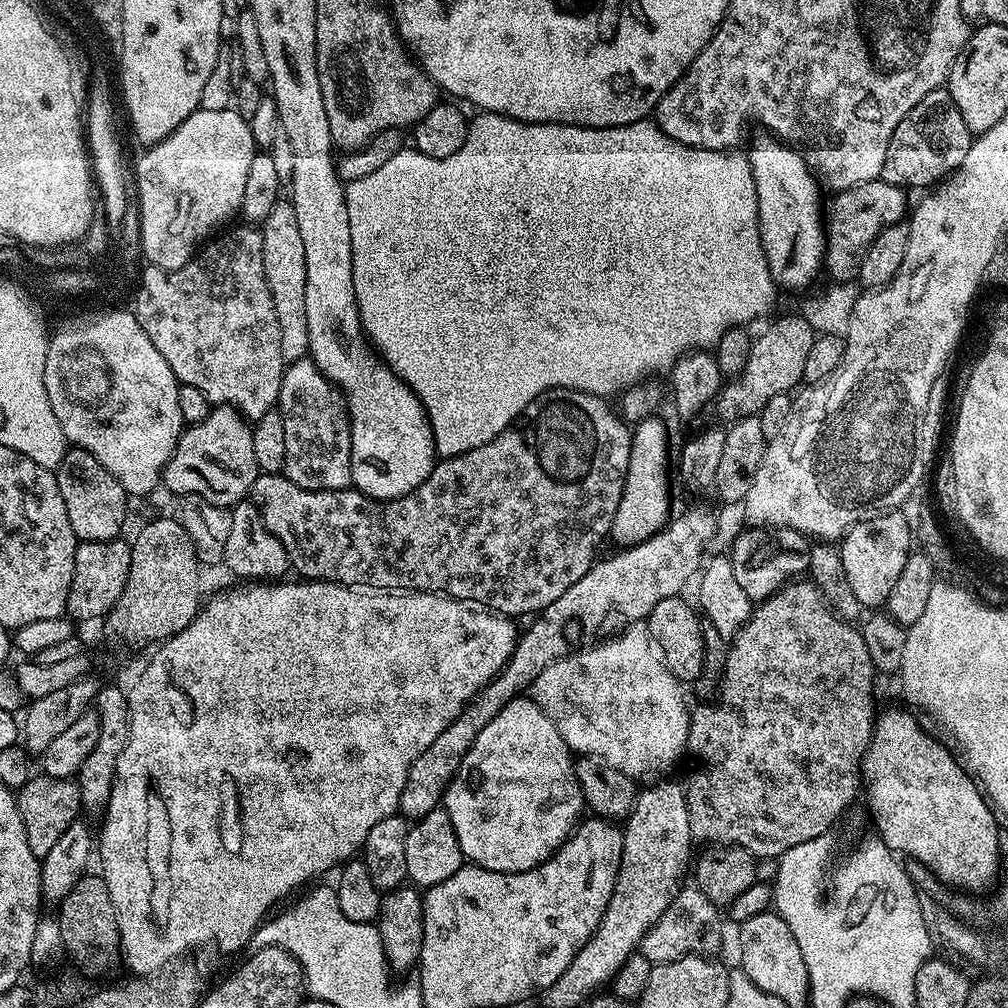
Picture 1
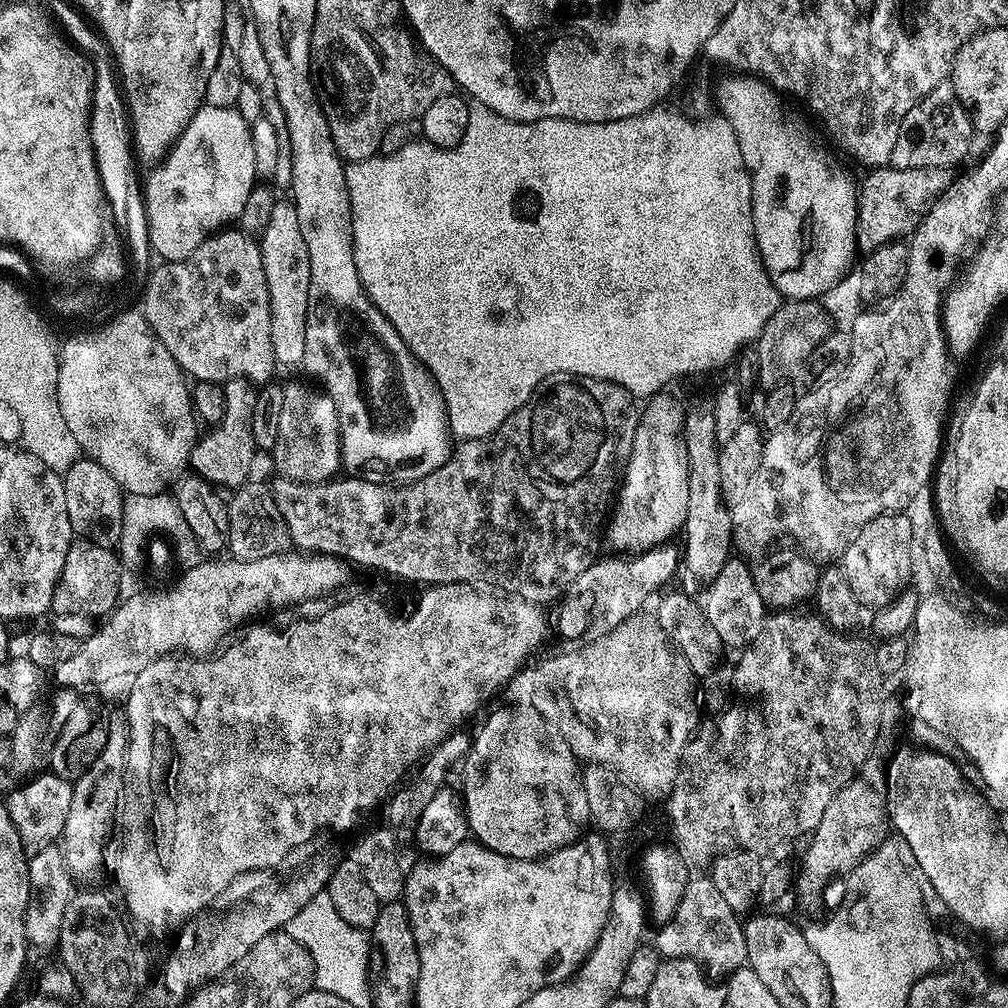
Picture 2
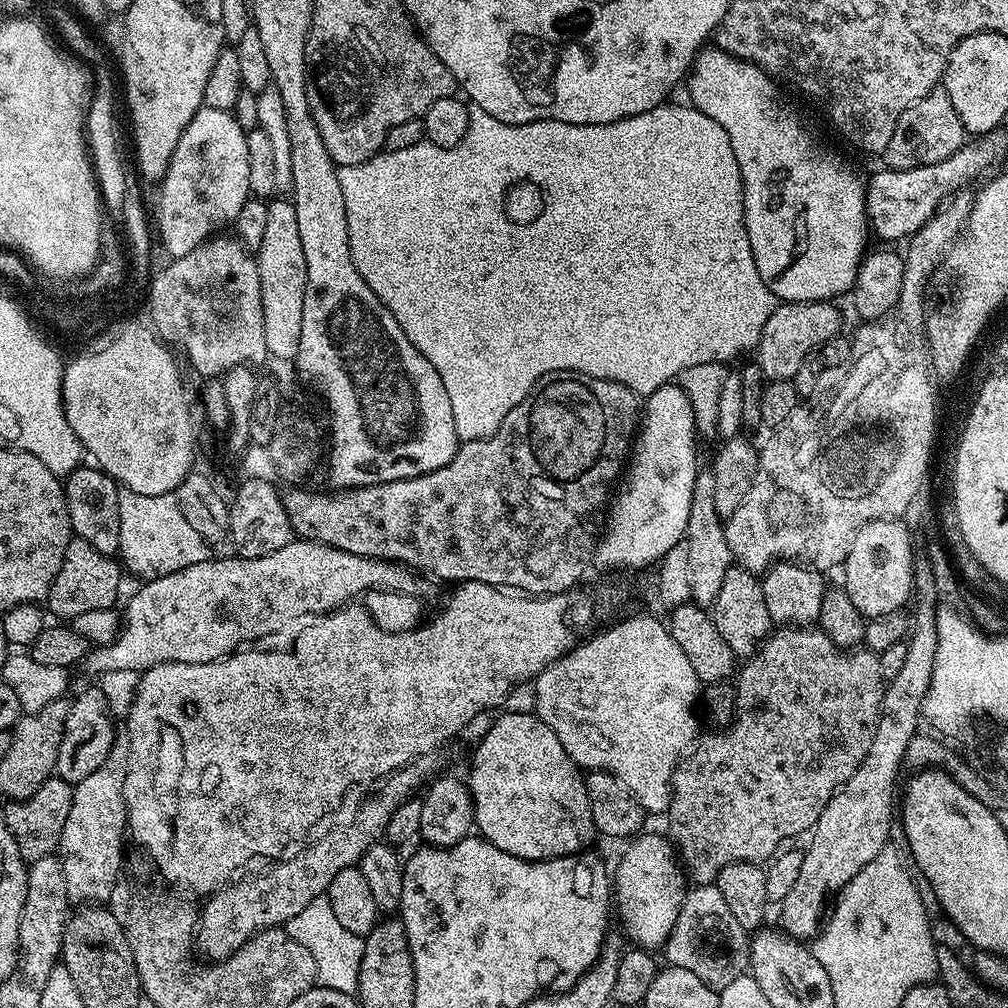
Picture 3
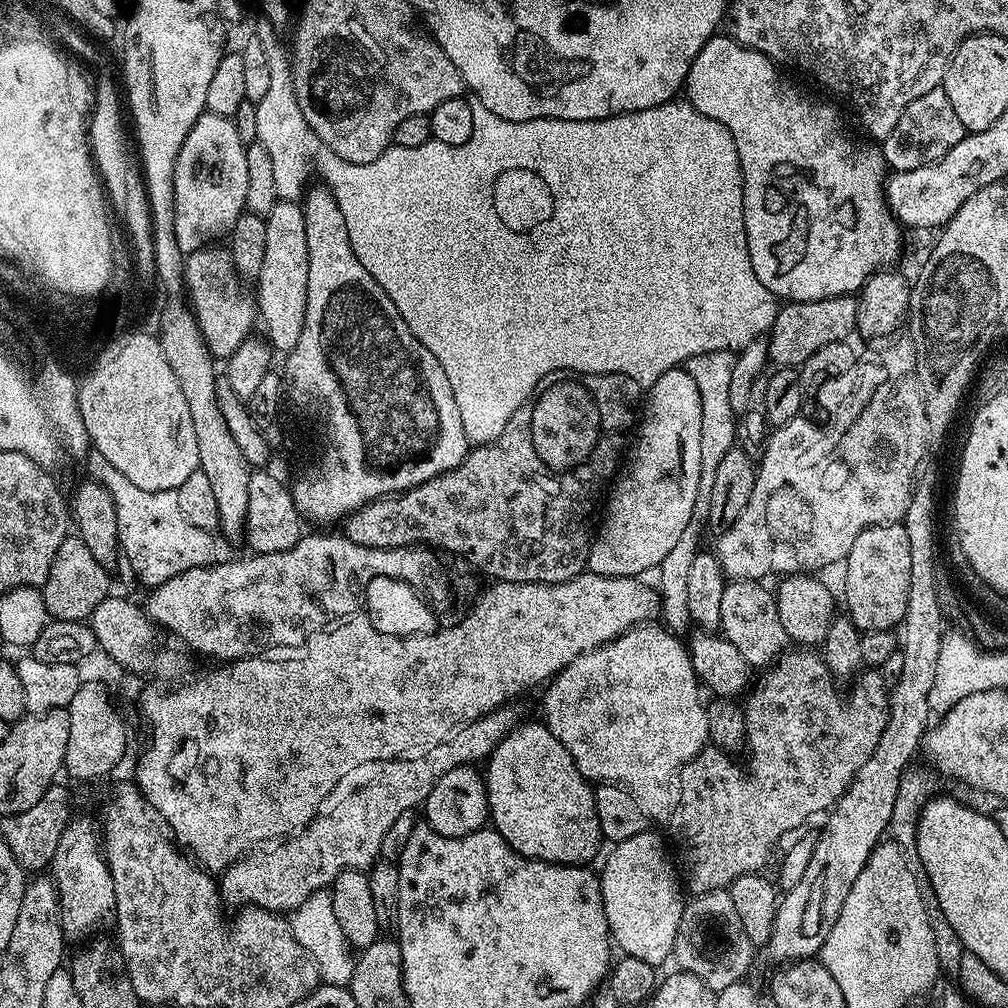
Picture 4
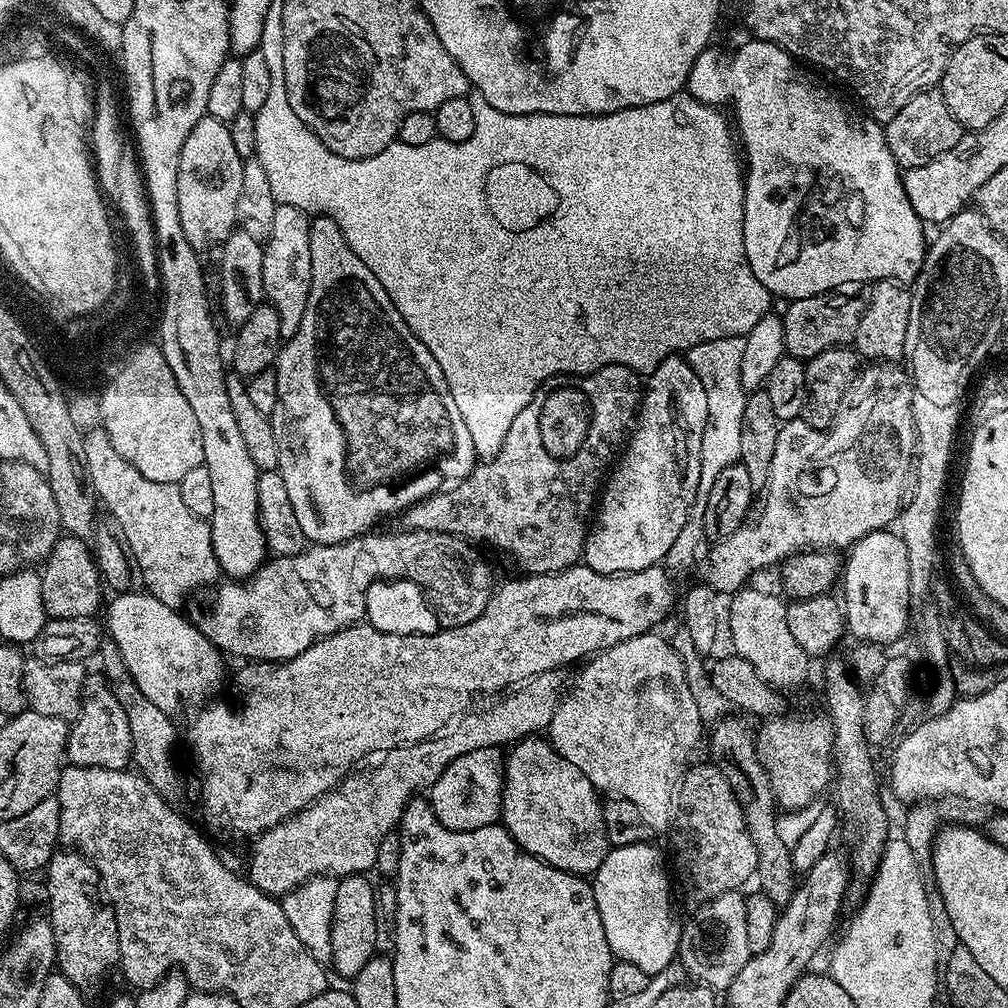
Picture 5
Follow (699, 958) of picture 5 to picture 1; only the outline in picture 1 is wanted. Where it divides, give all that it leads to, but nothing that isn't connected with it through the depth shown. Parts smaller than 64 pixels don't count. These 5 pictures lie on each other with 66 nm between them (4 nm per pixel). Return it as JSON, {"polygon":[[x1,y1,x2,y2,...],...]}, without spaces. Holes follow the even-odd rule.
{"polygon":[[689,886,689,888,681,887,676,895,672,897,670,906,666,906,666,910,658,918,658,922,654,922,654,926,650,926,650,930,646,930,638,951,653,966,665,964,666,962,674,962,683,956,711,957,713,954,716,954,716,951,720,948,720,943,724,940,724,928,720,925,720,916,722,920,721,909,713,900,706,898,706,894,700,891,699,888,695,886]]}

